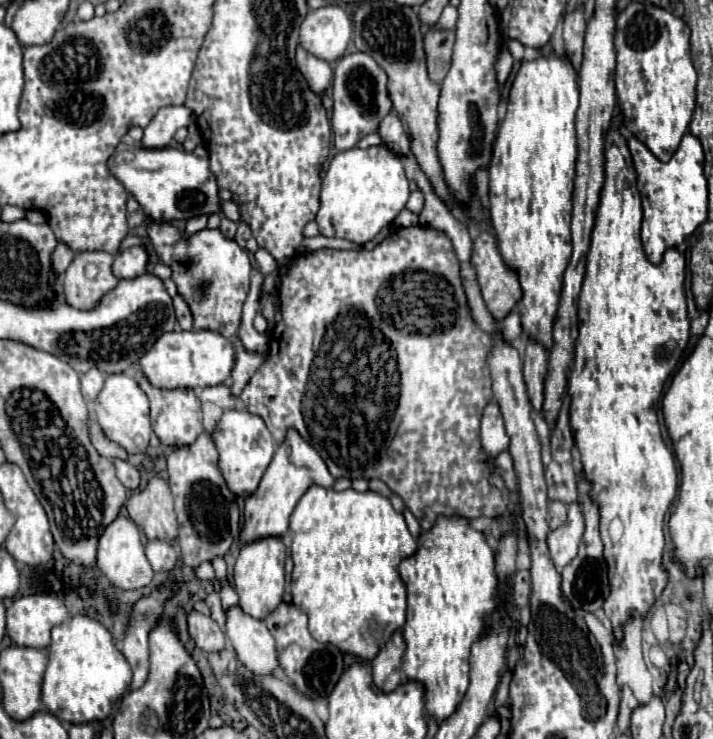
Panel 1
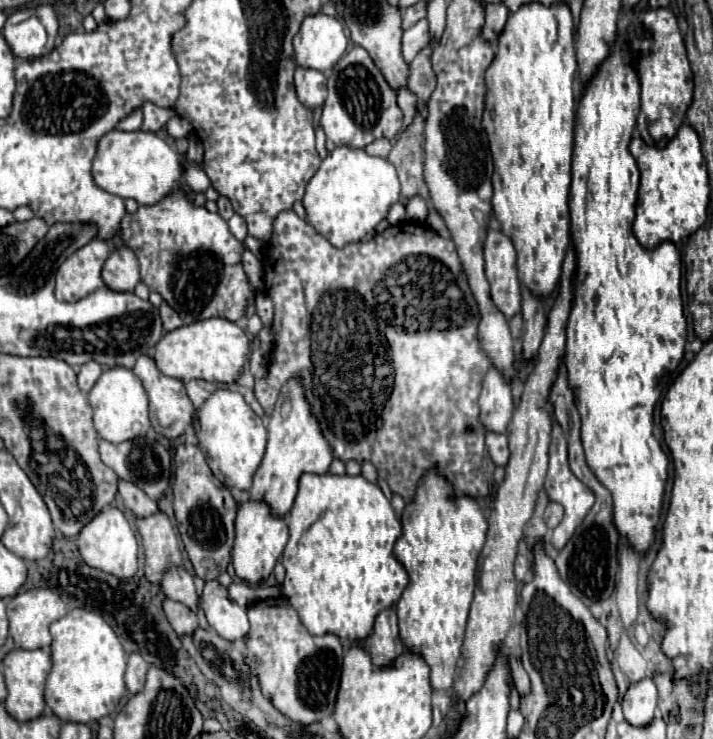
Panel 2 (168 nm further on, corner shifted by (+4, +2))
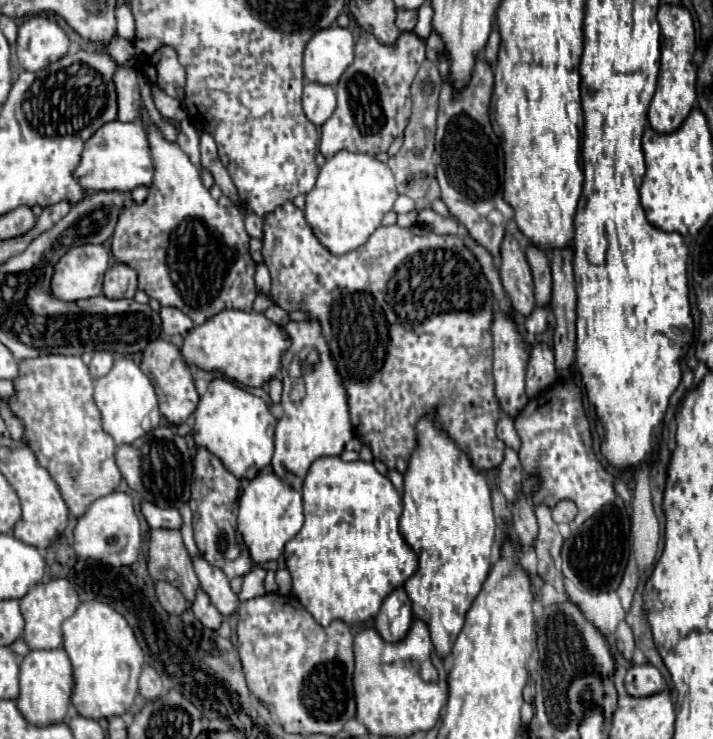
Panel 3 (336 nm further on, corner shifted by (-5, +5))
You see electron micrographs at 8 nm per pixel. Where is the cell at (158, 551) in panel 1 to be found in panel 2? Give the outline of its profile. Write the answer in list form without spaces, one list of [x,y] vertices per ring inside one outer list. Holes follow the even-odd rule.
[[[183,567],[167,569],[161,589],[169,599],[187,605],[193,613],[199,611],[199,597],[197,597],[197,589],[193,585],[193,577]]]

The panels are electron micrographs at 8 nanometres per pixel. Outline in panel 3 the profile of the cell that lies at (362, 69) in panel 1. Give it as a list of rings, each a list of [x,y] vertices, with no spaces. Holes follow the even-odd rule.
[[[362,32],[360,40],[356,42],[356,56],[354,62],[346,68],[342,74],[336,94],[338,94],[338,106],[334,114],[326,120],[326,124],[320,128],[320,152],[326,158],[332,158],[338,150],[352,150],[352,152],[364,152],[376,156],[378,152],[386,152],[392,144],[392,140],[404,132],[408,120],[410,120],[410,84],[420,68],[420,64],[426,58],[426,42],[416,36],[414,32],[402,32],[396,46],[382,46],[372,38],[372,34]]]

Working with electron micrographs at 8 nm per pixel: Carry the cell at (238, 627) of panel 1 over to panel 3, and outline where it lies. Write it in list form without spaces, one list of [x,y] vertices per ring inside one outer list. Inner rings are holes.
[[[202,556],[192,558],[192,562],[200,586],[210,596],[210,602],[218,608],[222,616],[232,616],[238,610],[238,594],[232,592],[226,574],[220,568],[214,568],[208,562],[204,562]]]

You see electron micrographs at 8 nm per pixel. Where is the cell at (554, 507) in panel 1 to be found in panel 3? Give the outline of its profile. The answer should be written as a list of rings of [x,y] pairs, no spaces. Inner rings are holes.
[[[562,500],[552,508],[552,518],[554,522],[562,524],[562,522],[572,522],[576,516],[576,504],[570,500]]]

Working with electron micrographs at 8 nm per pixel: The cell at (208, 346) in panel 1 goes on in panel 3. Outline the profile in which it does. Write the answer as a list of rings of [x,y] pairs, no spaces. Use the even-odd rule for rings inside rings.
[[[222,310],[208,322],[194,326],[184,334],[184,344],[180,348],[188,366],[196,366],[208,372],[220,372],[244,386],[264,386],[270,378],[280,372],[280,356],[290,346],[284,328],[270,322],[264,314],[242,312],[242,310]]]

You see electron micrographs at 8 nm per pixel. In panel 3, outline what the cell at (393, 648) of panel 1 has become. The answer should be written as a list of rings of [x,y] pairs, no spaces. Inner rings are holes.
[[[396,588],[382,604],[374,624],[378,634],[384,638],[384,642],[400,642],[406,638],[410,626],[412,626],[412,610],[408,596],[404,588]]]

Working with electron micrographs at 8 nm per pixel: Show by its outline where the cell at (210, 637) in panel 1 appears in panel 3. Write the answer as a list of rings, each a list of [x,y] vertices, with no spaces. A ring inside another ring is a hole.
[[[156,582],[156,594],[160,604],[168,614],[184,614],[188,610],[188,600],[182,596],[182,592],[166,582]]]

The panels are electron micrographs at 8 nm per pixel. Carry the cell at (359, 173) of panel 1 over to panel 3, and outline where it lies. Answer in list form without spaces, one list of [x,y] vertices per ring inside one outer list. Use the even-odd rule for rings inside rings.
[[[340,150],[320,168],[316,186],[306,194],[306,220],[318,240],[332,254],[346,254],[366,244],[382,218],[392,210],[398,198],[394,174],[388,164],[368,154]]]

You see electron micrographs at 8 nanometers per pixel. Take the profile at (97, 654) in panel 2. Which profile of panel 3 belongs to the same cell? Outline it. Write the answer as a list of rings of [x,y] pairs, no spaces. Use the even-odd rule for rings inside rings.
[[[82,602],[78,610],[64,620],[62,634],[64,650],[72,662],[72,704],[78,714],[98,720],[128,712],[138,694],[138,676],[144,654],[126,618],[104,602]]]

